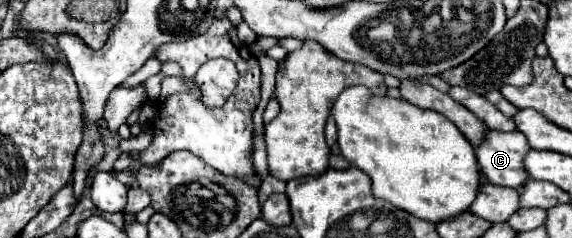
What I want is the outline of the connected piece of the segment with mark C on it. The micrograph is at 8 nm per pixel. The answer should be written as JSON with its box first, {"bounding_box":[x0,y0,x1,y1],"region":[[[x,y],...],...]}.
{"bounding_box":[475,129,529,189],"region":[[[487,129],[483,141],[475,147],[475,157],[479,163],[479,171],[483,177],[493,183],[493,185],[503,185],[503,187],[513,187],[519,189],[521,183],[527,181],[527,173],[523,171],[523,155],[529,151],[525,135],[521,131],[495,131]]]}

